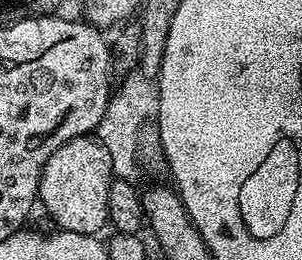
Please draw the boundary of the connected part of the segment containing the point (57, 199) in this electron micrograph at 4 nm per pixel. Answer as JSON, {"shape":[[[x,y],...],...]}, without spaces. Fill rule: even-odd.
{"shape":[[[96,130],[66,137],[66,141],[46,157],[38,175],[36,198],[39,206],[44,206],[43,218],[51,226],[70,233],[97,234],[99,227],[106,223],[106,192],[113,175],[109,149]]]}

